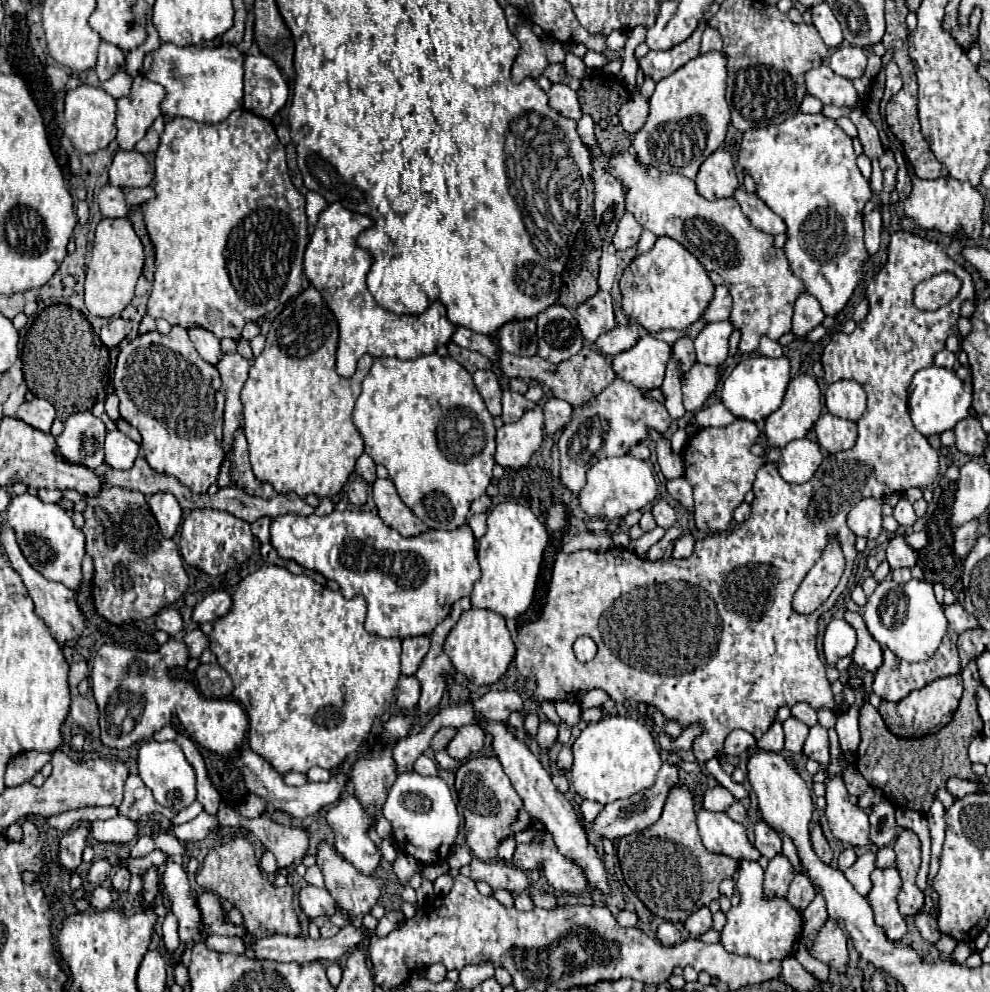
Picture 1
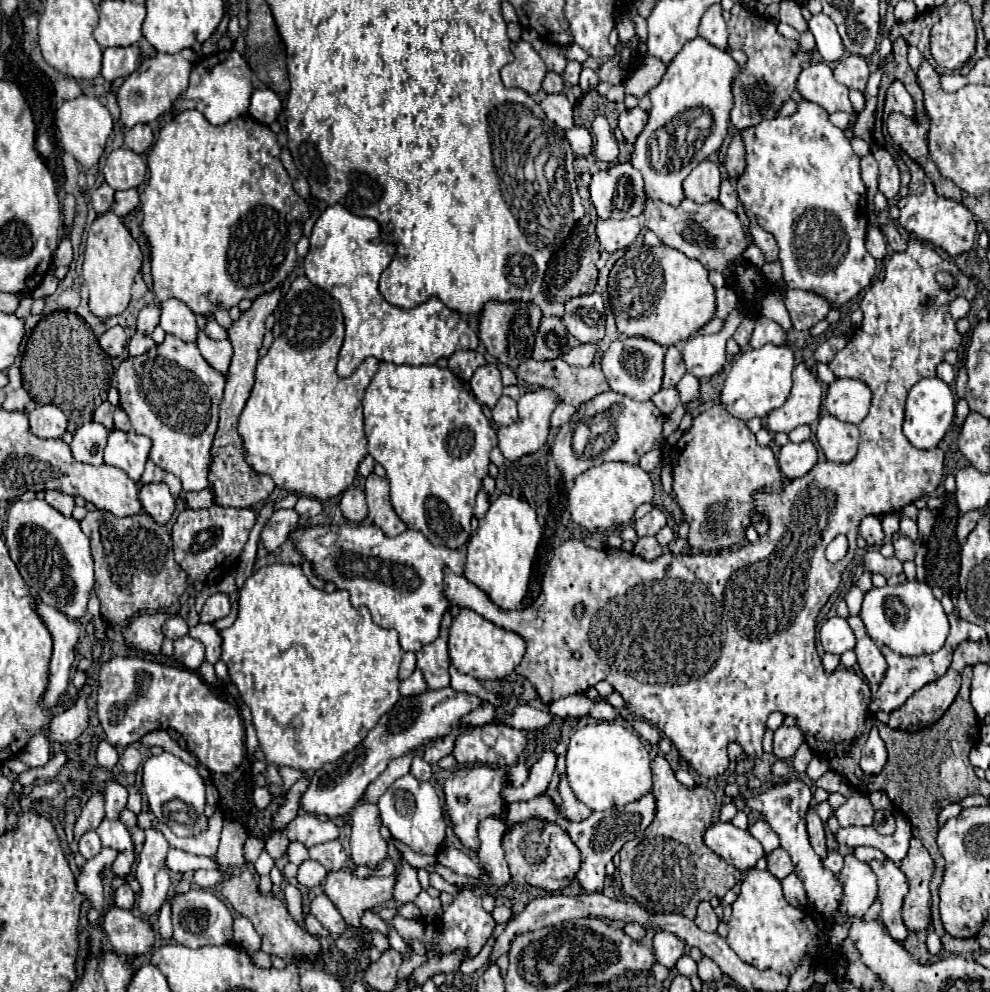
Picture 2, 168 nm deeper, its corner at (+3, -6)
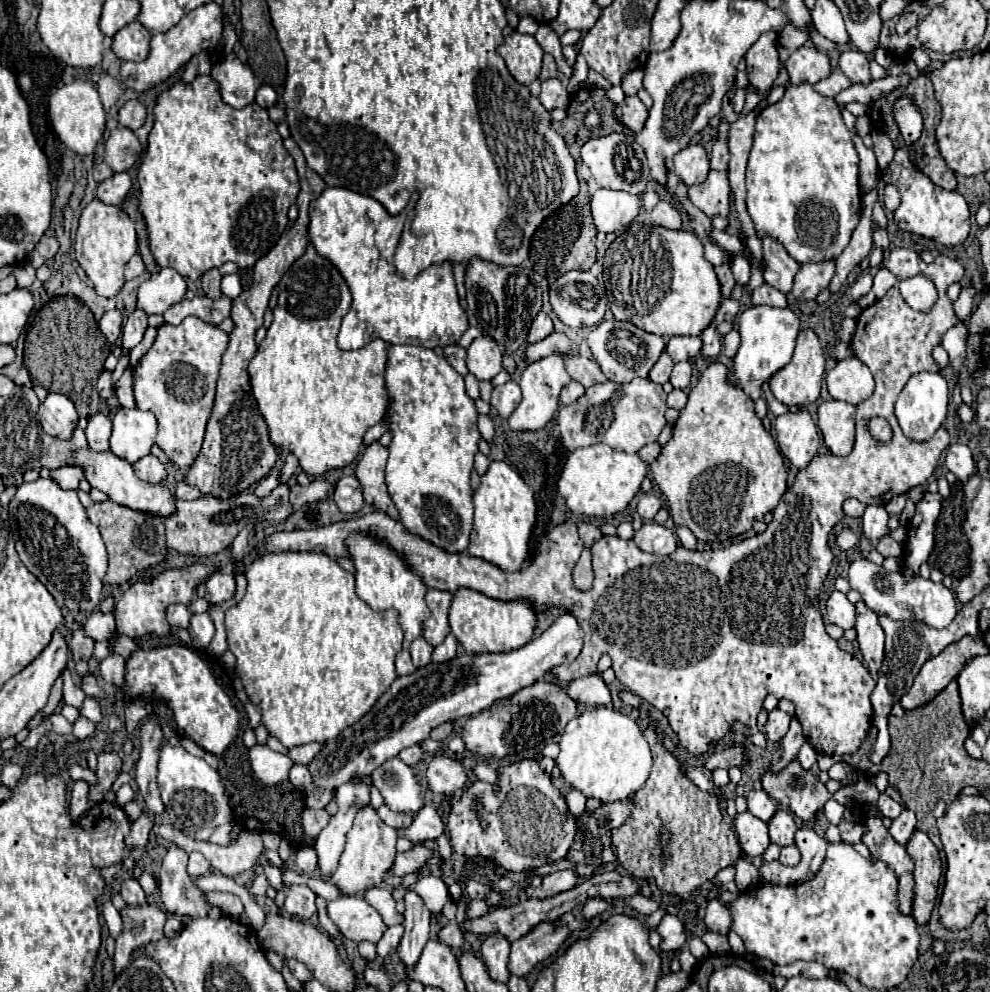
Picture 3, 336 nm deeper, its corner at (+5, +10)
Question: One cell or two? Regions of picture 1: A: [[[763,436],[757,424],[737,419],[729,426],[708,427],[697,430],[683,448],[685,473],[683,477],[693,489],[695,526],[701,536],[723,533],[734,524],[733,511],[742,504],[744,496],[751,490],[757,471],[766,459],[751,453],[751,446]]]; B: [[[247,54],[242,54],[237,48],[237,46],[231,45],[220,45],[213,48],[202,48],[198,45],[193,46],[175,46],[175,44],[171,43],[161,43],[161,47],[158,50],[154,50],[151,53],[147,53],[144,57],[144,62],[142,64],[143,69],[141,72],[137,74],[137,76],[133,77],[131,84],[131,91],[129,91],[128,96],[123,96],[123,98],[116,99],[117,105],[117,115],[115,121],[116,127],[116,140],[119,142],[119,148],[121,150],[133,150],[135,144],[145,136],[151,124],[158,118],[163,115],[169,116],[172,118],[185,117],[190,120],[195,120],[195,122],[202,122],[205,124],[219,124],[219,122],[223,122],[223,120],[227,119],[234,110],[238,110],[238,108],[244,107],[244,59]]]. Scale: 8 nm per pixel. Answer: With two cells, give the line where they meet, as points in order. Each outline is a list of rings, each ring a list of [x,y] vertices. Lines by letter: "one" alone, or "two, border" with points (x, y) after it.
A: one
B: two, border (140, 73), (156, 81), (165, 91), (165, 96), (159, 106), (162, 115)

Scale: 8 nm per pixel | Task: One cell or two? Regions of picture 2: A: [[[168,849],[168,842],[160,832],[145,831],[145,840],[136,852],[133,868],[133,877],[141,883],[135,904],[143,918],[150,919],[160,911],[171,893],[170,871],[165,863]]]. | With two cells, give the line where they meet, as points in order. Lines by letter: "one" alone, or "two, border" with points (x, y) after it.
A: one

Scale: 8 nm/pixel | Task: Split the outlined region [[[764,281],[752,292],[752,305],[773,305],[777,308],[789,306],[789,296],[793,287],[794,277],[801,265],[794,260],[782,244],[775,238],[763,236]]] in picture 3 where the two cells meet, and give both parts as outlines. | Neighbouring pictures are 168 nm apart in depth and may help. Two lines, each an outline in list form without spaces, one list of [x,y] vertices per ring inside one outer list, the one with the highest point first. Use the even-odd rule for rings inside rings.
[[[763,236],[761,239],[763,248],[763,271],[764,281],[773,288],[777,288],[784,295],[790,296],[794,277],[800,270],[801,265],[794,260],[782,244],[775,238]]]
[[[763,282],[759,288],[756,288],[752,292],[752,305],[773,305],[777,308],[785,308],[789,306],[789,296],[784,295],[783,292],[780,292],[777,288],[773,288],[770,284]]]

